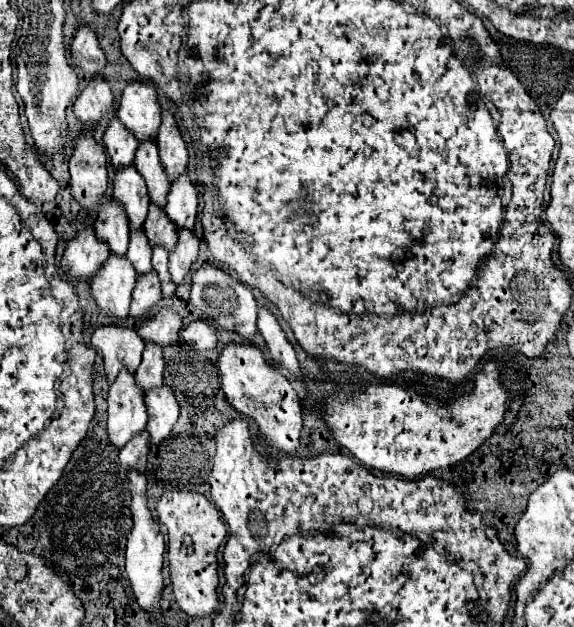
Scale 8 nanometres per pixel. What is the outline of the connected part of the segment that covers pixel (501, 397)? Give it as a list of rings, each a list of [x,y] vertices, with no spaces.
[[[490,362],[482,368],[480,374],[476,374],[476,386],[470,394],[460,396],[452,406],[442,406],[436,402],[436,398],[422,398],[414,390],[400,388],[400,386],[368,386],[364,392],[358,392],[358,388],[342,390],[334,400],[328,400],[324,420],[332,432],[332,436],[348,448],[364,466],[376,468],[382,472],[398,474],[402,478],[416,478],[422,474],[428,474],[430,470],[438,470],[450,464],[456,464],[470,456],[490,434],[492,430],[502,422],[504,410],[508,408],[510,396],[506,394],[506,388],[500,384],[502,366]]]

